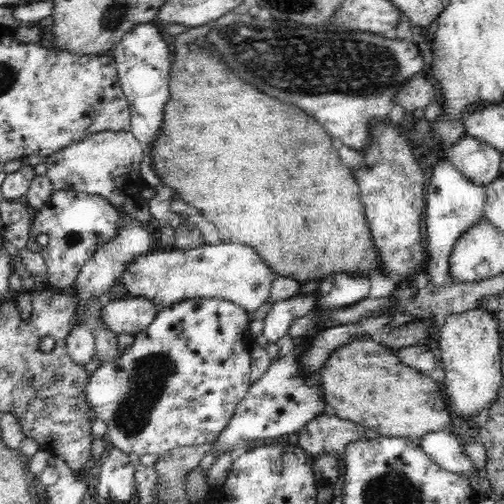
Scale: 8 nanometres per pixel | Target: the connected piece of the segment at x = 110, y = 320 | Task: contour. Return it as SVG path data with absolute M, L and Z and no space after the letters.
M122 297L109 300L102 308L102 325L108 331L120 335L138 335L146 330L158 315L158 305L146 297Z

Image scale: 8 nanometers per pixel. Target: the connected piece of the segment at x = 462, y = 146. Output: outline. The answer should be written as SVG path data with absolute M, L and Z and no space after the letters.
M464 135L449 148L446 158L464 177L486 188L502 174L498 171L500 156L501 152L496 148L473 136Z

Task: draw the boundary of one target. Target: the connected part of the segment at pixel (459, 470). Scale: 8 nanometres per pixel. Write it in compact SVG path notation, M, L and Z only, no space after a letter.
M430 432L429 435L422 436L422 442L419 447L434 461L434 463L440 465L442 469L454 472L458 475L464 475L469 477L472 472L477 470L474 468L472 462L468 458L468 455L463 451L462 446L456 436L453 436L448 432Z

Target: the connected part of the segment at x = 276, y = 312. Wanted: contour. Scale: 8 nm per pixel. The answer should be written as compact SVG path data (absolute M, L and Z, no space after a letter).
M318 291L276 302L264 319L263 335L270 343L276 343L280 338L288 335L288 330L297 319L309 314L318 304Z

